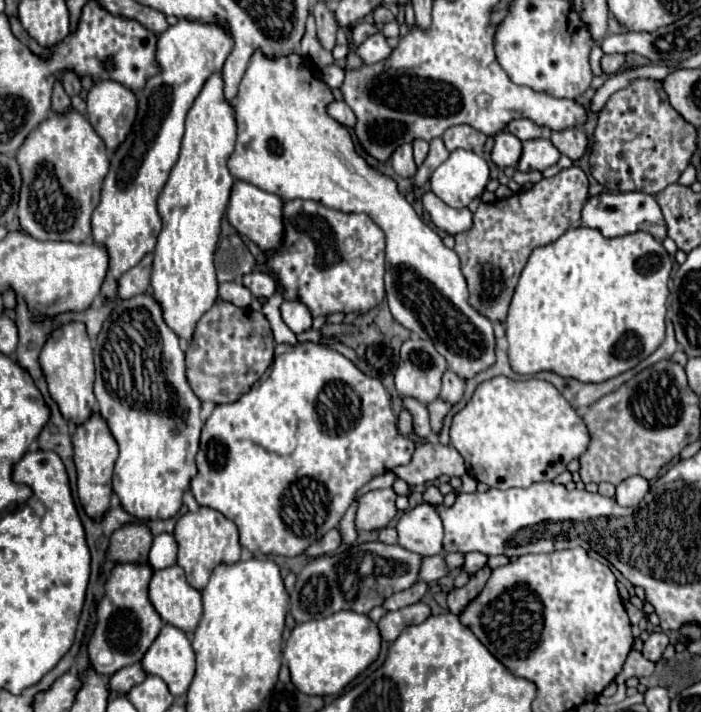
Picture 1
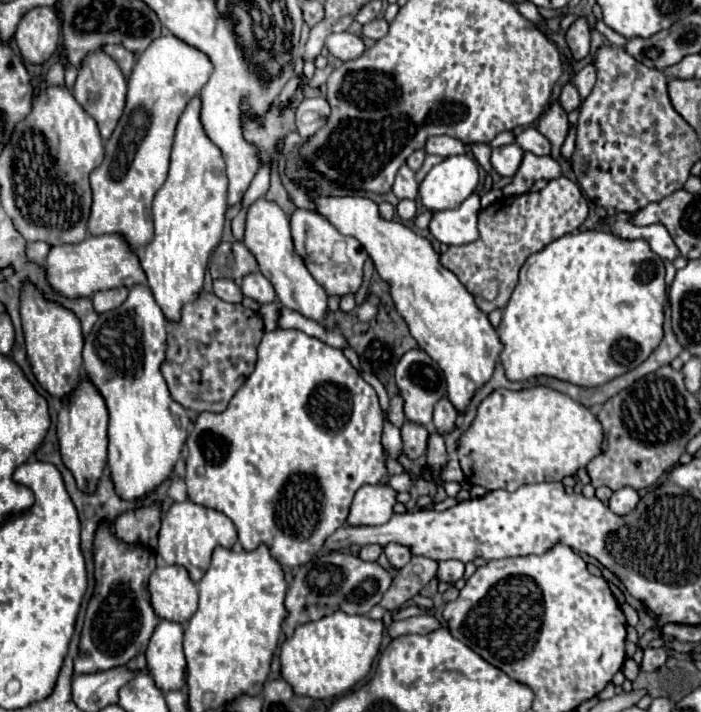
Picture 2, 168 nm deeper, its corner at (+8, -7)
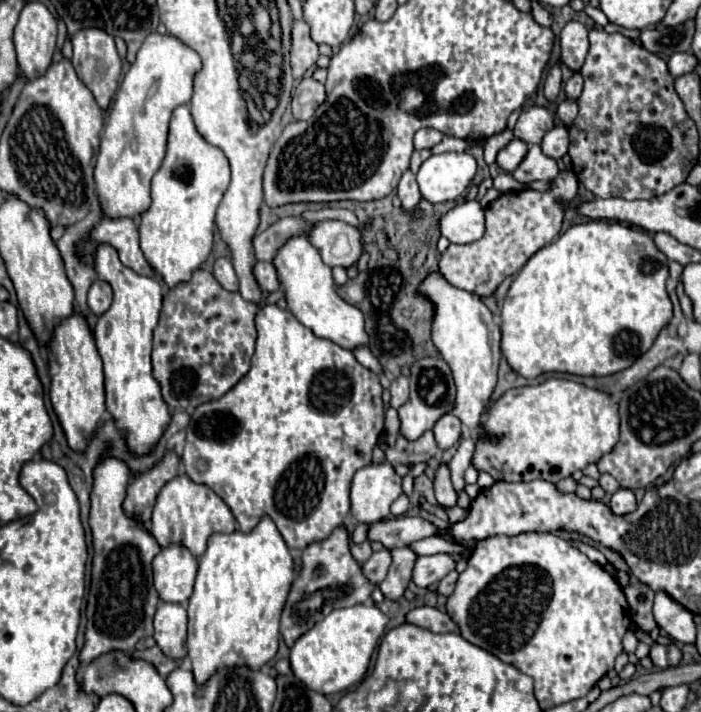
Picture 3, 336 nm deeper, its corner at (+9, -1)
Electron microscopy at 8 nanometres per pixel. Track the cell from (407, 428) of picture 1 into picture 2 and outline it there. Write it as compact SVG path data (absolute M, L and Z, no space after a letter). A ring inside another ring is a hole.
M394 396L392 400L390 400L390 408L388 408L388 420L396 426L396 428L402 428L402 424L404 424L404 420L406 420L406 416L404 416L404 410L402 410L402 398L400 396Z

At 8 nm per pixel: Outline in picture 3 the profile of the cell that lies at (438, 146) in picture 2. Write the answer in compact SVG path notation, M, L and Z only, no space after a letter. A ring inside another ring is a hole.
M421 128L415 134L415 150L423 150L423 148L433 148L437 142L441 142L443 134L439 130L433 128Z

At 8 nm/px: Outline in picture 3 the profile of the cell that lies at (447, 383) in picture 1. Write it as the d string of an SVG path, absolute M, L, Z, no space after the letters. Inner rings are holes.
M445 414L433 428L435 440L441 450L451 448L461 438L461 422L453 414Z

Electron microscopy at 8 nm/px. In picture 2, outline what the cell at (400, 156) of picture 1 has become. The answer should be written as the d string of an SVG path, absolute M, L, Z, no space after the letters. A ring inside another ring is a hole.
M404 164L398 174L396 174L396 180L394 180L394 186L392 186L392 192L398 196L398 198L416 198L418 194L418 188L416 188L416 180L414 180L414 172Z

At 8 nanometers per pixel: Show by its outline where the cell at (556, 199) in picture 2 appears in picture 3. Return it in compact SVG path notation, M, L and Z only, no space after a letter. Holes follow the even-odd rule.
M571 170L559 172L549 192L523 188L519 192L501 194L485 210L485 216L487 216L485 236L473 244L463 244L463 246L451 244L447 252L441 256L441 262L439 262L441 274L455 288L463 288L479 296L493 294L505 276L517 274L537 250L551 244L551 240L561 232L561 222L565 214L565 210L557 204L557 200L563 198L565 202L571 202L575 196L577 196L577 178ZM463 276L473 276L469 278L471 282L469 288L461 280Z

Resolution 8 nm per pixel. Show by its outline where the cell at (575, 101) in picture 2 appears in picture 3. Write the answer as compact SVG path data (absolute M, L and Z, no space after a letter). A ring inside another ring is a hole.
M563 100L557 108L557 116L565 126L571 126L577 118L577 102L575 100Z

